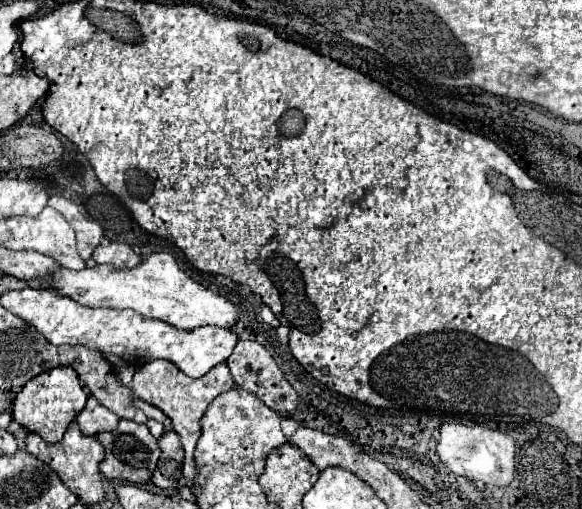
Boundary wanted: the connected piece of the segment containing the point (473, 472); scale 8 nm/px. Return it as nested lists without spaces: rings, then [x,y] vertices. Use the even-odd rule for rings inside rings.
[[[442,423],[440,437],[436,441],[436,453],[438,453],[440,461],[452,473],[474,479],[474,481],[482,481],[484,485],[506,487],[506,485],[510,485],[510,481],[514,477],[516,445],[506,433],[502,433],[498,429],[490,429],[490,427],[482,427],[482,425]]]

